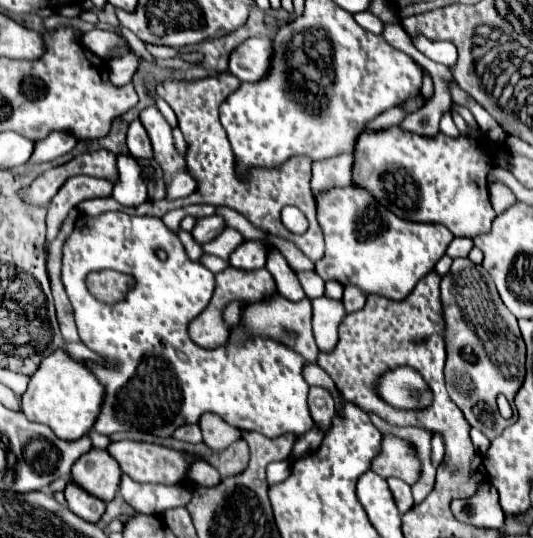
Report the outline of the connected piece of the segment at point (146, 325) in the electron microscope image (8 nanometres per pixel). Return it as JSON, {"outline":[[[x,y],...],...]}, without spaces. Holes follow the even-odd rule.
{"outline":[[[106,212],[106,214],[98,216],[98,218],[90,218],[90,216],[82,214],[82,216],[78,218],[78,222],[76,222],[76,228],[74,228],[72,236],[70,236],[70,238],[66,240],[66,244],[64,244],[62,282],[64,282],[64,288],[66,288],[66,294],[68,294],[70,302],[72,302],[72,306],[74,306],[76,326],[78,326],[78,332],[80,332],[82,342],[84,342],[92,352],[96,352],[98,356],[102,356],[102,358],[106,358],[108,362],[114,364],[114,368],[106,368],[106,366],[96,364],[96,362],[84,362],[84,364],[96,374],[96,378],[104,384],[104,400],[102,400],[102,406],[100,406],[100,414],[98,414],[98,418],[96,418],[96,422],[94,422],[94,430],[96,430],[96,432],[110,436],[110,434],[120,432],[120,430],[138,430],[138,432],[154,434],[154,436],[160,436],[160,438],[168,438],[168,436],[172,436],[172,432],[174,432],[176,428],[180,428],[182,424],[194,424],[194,422],[198,422],[198,418],[200,418],[204,412],[214,412],[214,414],[218,414],[220,418],[224,418],[228,424],[232,424],[232,426],[236,426],[236,428],[240,428],[240,430],[254,430],[254,432],[260,432],[260,434],[264,434],[264,436],[268,436],[268,438],[278,438],[278,436],[282,436],[282,434],[286,434],[286,432],[292,432],[292,434],[300,436],[300,434],[308,432],[308,430],[314,426],[314,420],[312,420],[310,410],[308,410],[308,388],[310,388],[310,386],[308,386],[308,382],[302,378],[302,366],[306,364],[306,360],[304,360],[302,356],[298,356],[296,352],[292,352],[290,348],[286,348],[286,346],[282,346],[282,344],[278,344],[278,342],[274,342],[274,340],[256,338],[256,340],[250,340],[250,342],[238,344],[238,346],[226,344],[226,346],[220,346],[218,350],[206,350],[206,348],[194,344],[194,342],[190,340],[190,336],[186,336],[186,328],[188,328],[190,320],[194,320],[194,318],[208,306],[208,302],[210,302],[210,298],[212,298],[212,292],[214,292],[214,274],[212,274],[208,268],[204,268],[202,264],[192,262],[192,260],[186,256],[184,246],[182,246],[182,242],[178,240],[178,236],[176,236],[174,232],[170,232],[170,230],[162,224],[160,218],[156,218],[156,216],[128,216],[128,214],[124,214],[124,212]],[[156,246],[162,248],[162,250],[166,250],[166,254],[168,254],[166,260],[160,260],[160,258],[156,256]],[[106,268],[132,275],[135,279],[134,288],[126,294],[126,298],[124,298],[122,302],[118,302],[118,304],[114,304],[114,306],[108,306],[108,304],[98,302],[98,300],[88,292],[86,282],[84,282],[88,272],[92,272],[92,270],[106,270]]]}

